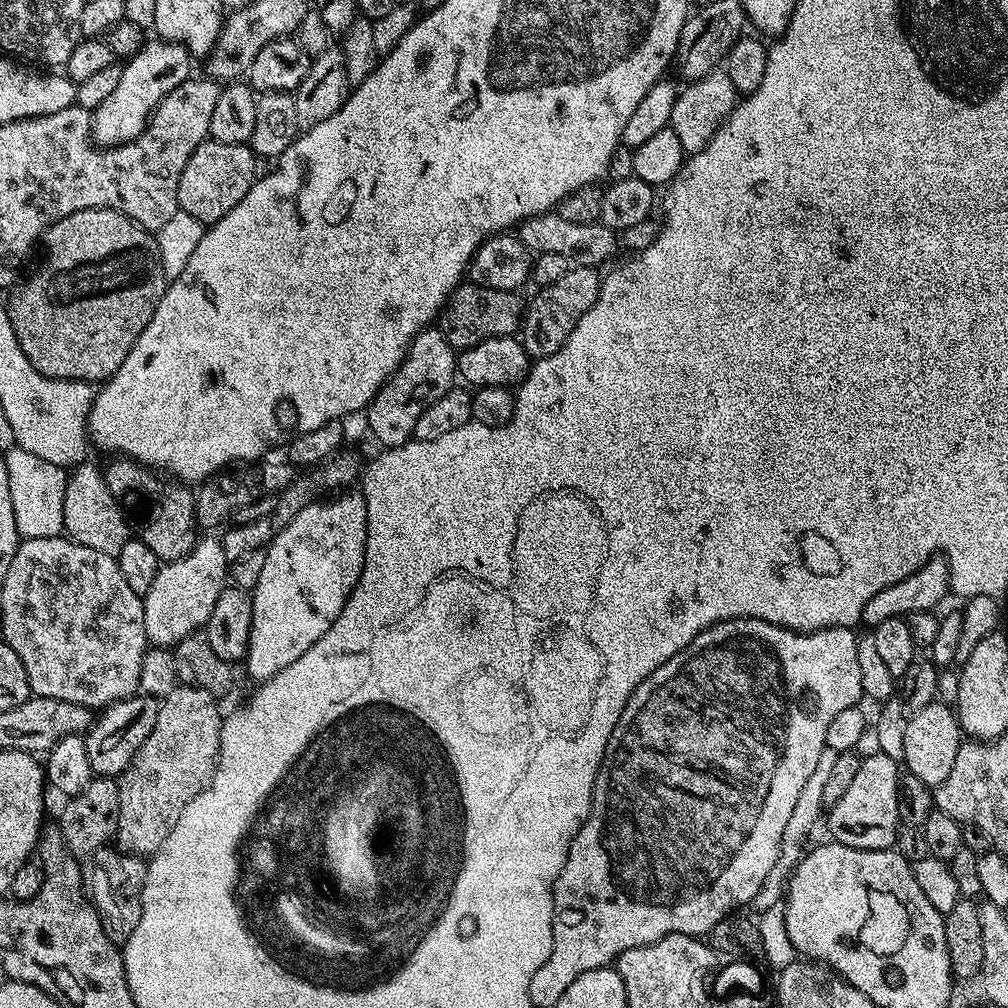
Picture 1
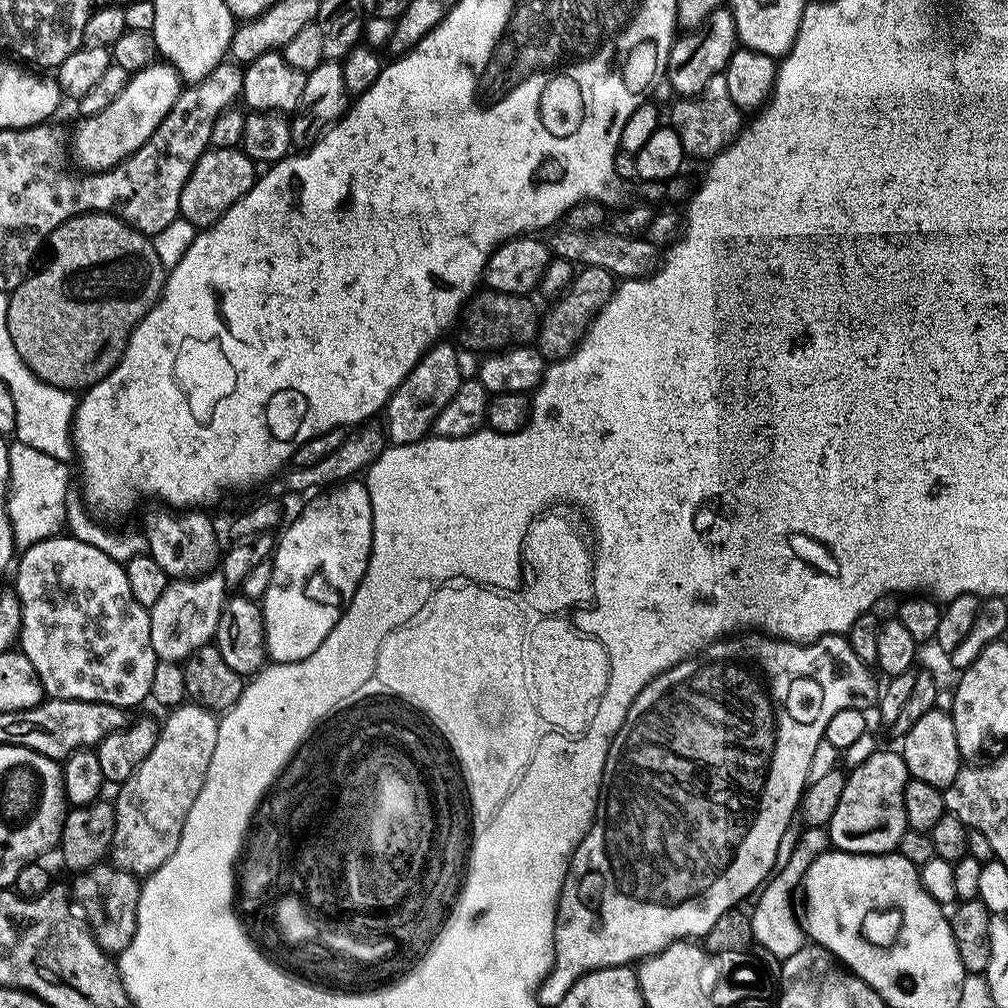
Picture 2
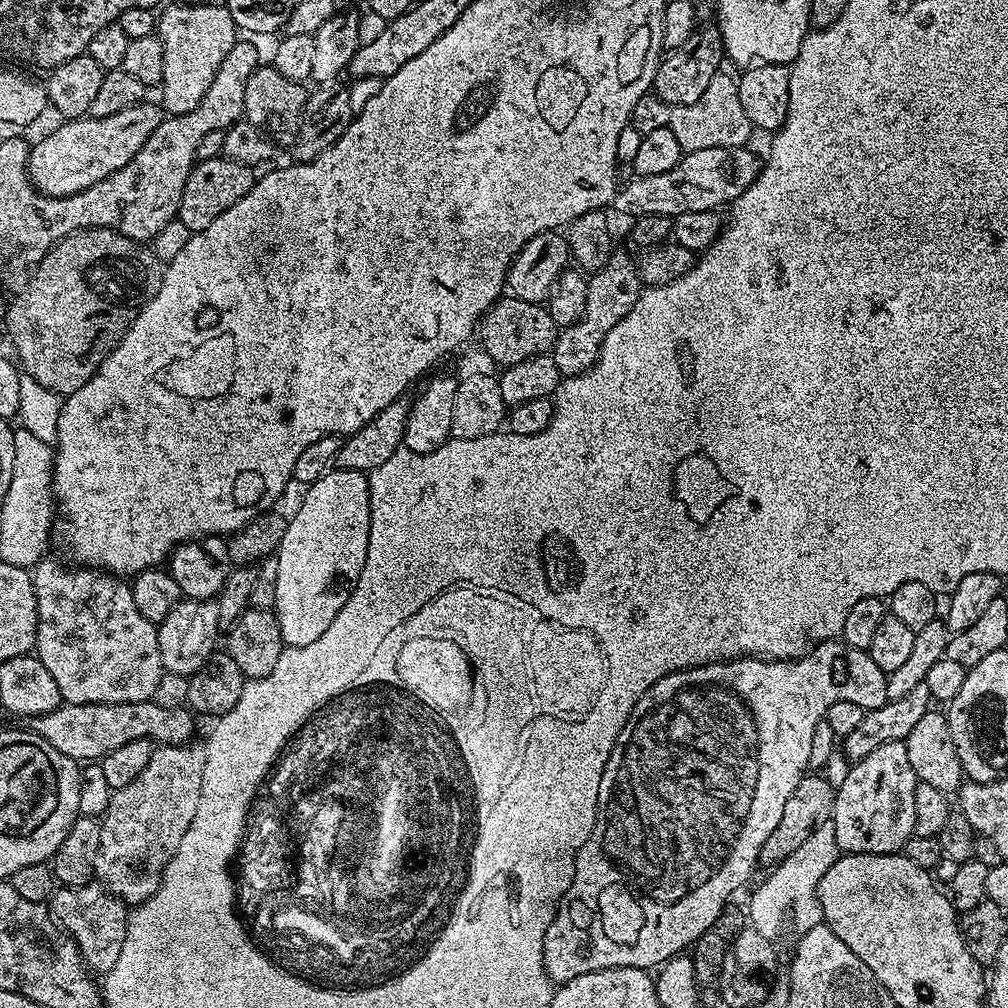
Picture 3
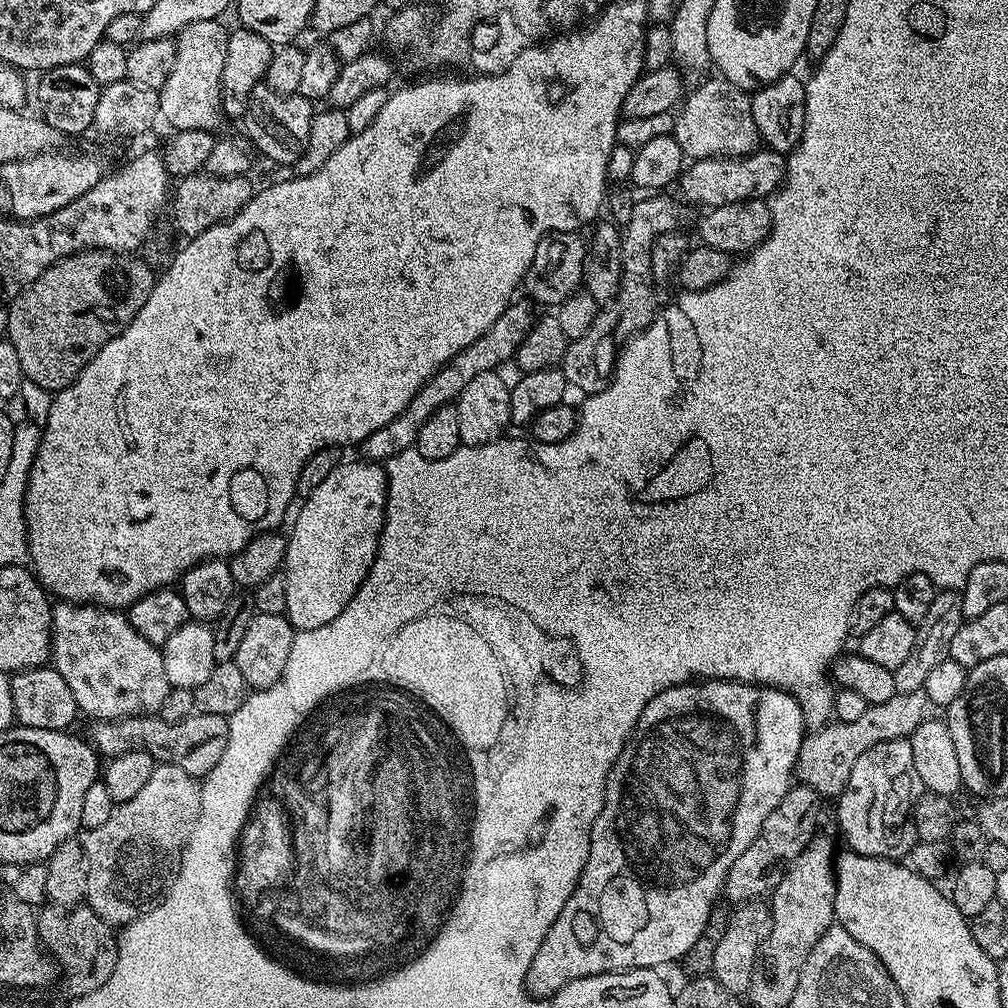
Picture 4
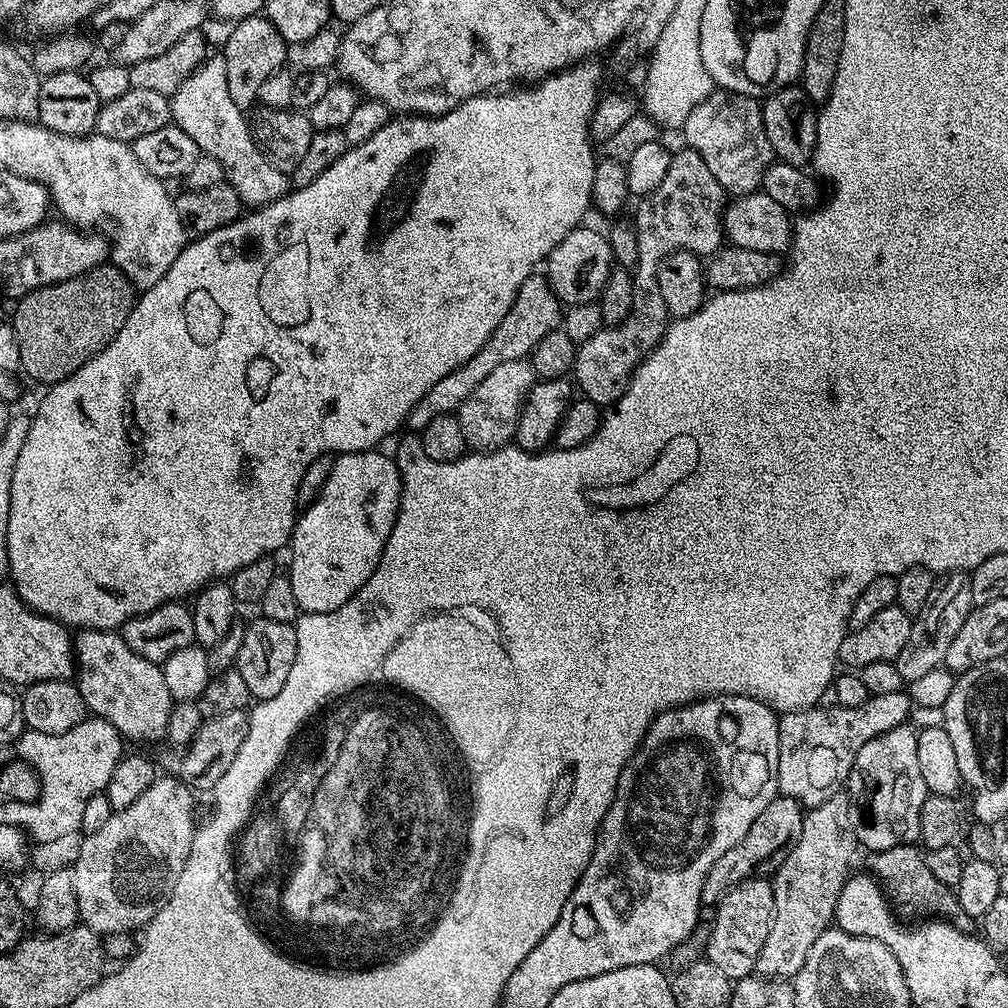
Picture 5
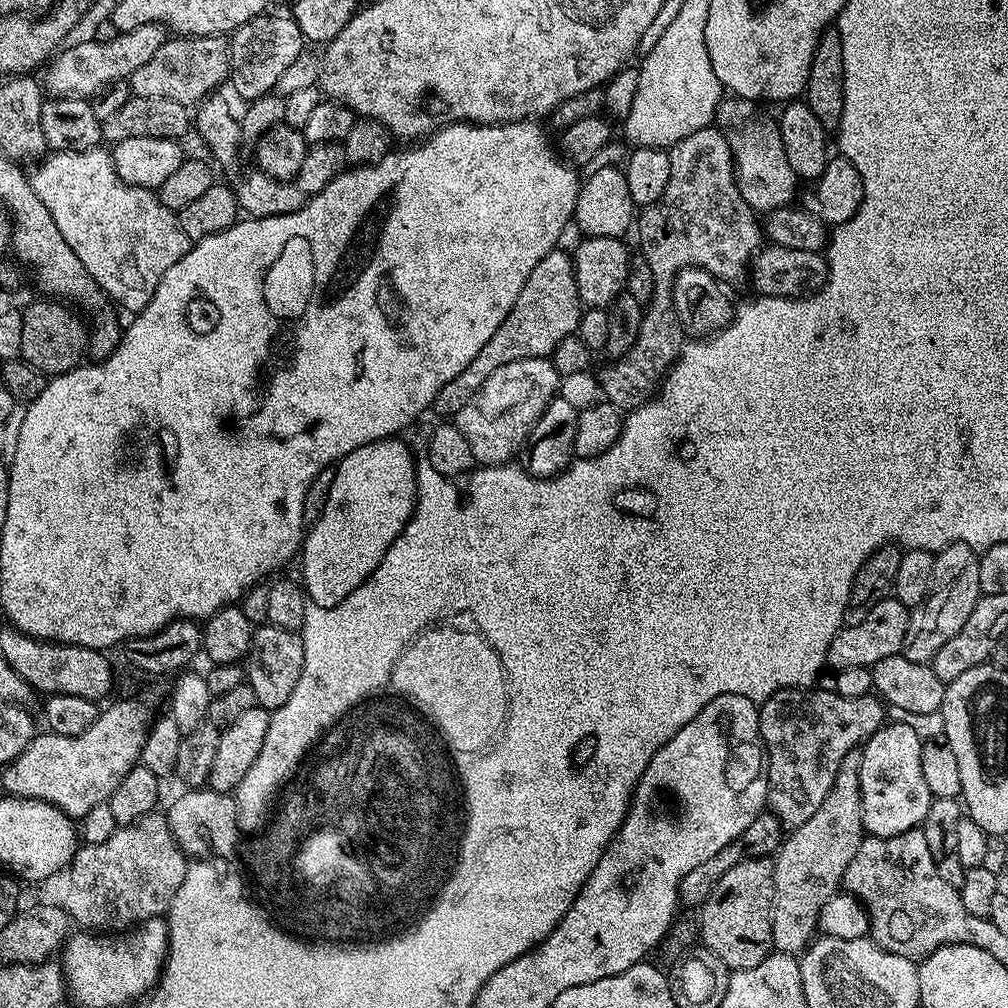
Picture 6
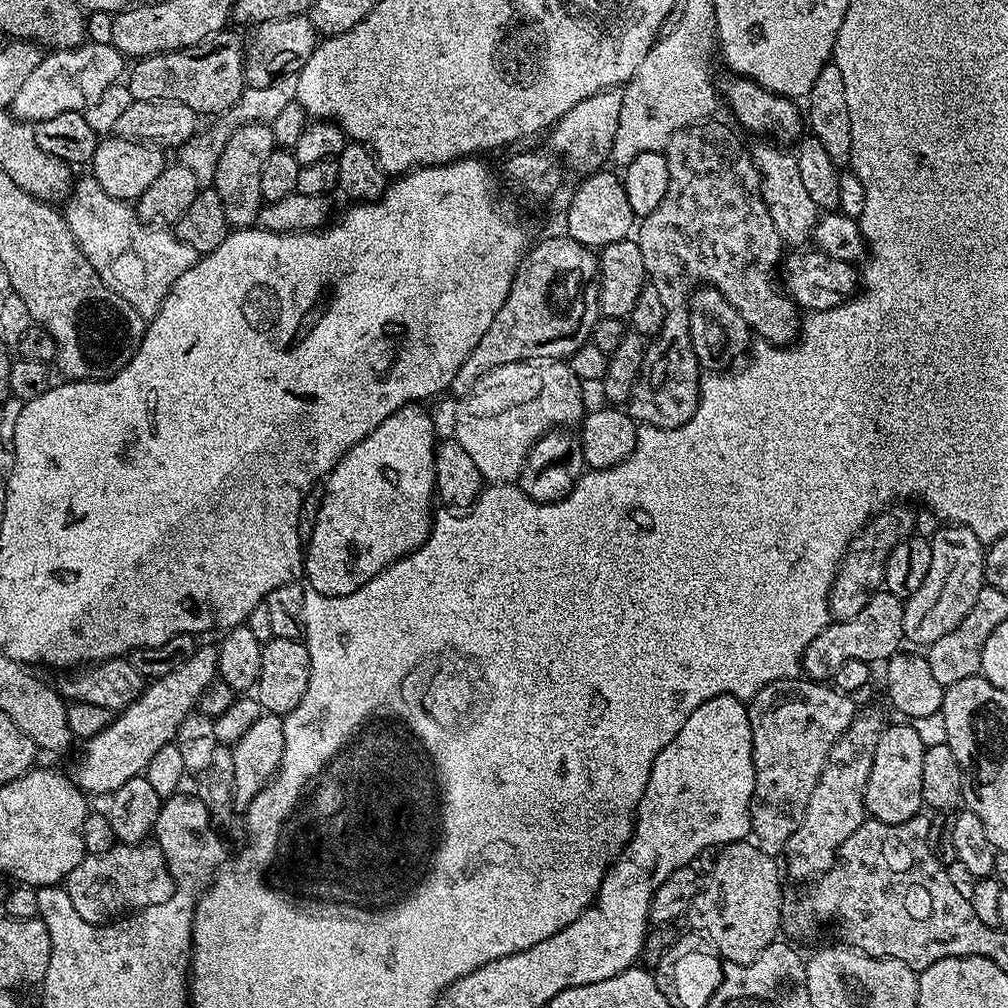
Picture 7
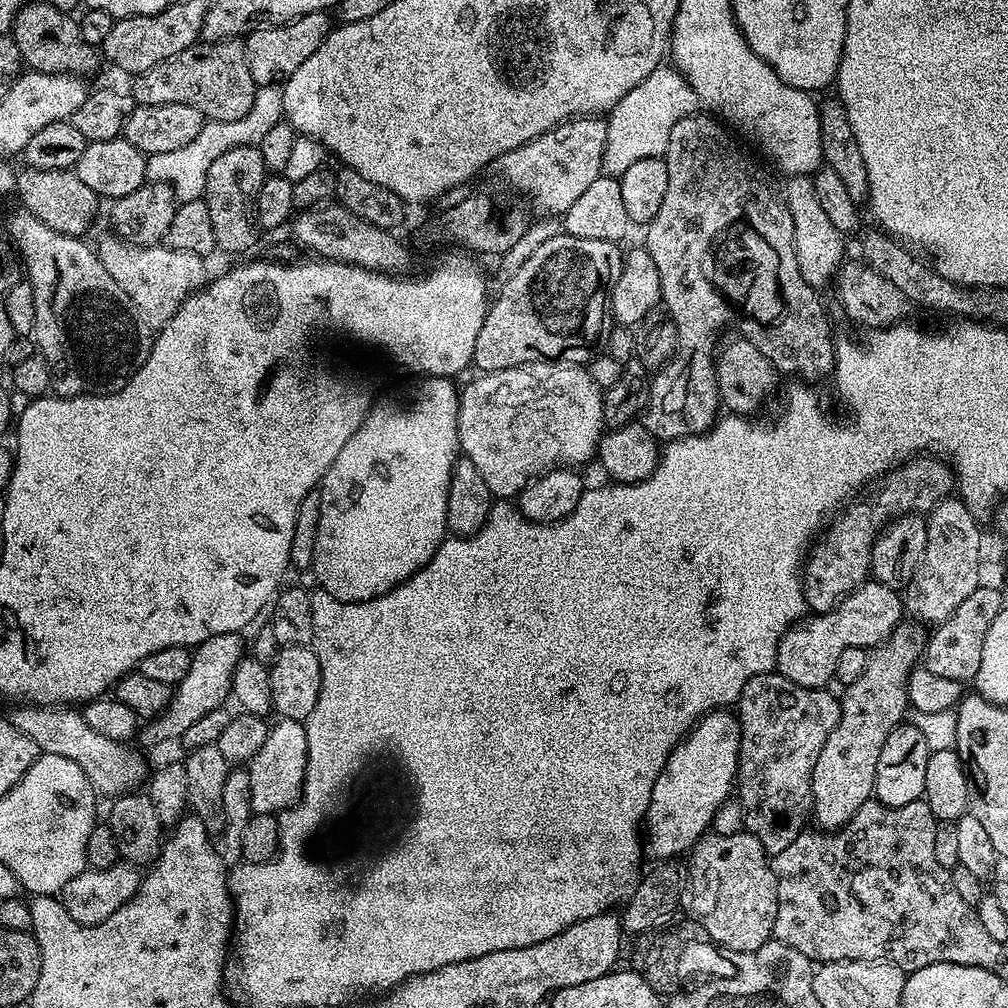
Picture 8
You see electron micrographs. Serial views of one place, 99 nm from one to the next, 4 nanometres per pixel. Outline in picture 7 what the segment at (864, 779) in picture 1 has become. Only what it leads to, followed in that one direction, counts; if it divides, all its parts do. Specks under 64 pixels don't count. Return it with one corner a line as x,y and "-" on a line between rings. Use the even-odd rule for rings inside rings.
909,723
891,724
878,738
878,750
874,750
874,766
870,770
870,782
866,790
864,806
867,815
887,824
904,822
917,815
925,807
922,798
922,758
925,746

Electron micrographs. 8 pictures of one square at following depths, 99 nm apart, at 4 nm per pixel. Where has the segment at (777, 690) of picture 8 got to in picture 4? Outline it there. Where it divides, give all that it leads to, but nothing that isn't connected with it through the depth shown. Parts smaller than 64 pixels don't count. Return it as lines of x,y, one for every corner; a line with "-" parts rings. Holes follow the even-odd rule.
923,690
896,692
886,698
886,702
870,704
866,714
854,722
829,722
824,728
809,731
796,759
795,779
813,788
821,798
839,797
850,778
850,770
854,770
854,762
858,762
870,746
878,746
878,742
907,740
929,715
929,707
928,695

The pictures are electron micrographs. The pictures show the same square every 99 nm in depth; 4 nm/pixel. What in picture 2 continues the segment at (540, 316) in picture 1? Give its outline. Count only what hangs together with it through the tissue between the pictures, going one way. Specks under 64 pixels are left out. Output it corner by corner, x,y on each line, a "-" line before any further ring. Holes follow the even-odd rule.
581,267
568,289
551,306
552,309
543,313
540,321
540,331
534,341
545,361
555,362
565,360
572,355
572,351
580,345
581,340
588,333
592,319
602,311
606,302
610,302
614,291
614,277
601,268

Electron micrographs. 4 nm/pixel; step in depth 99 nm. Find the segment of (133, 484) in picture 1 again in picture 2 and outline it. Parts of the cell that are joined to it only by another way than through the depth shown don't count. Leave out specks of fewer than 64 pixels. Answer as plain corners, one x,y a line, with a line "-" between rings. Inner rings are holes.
160,510
164,512
152,513
142,526
143,531
148,537
147,555
154,558
154,562
158,562
158,566
162,566
162,570
166,570
169,578
177,580
191,580
198,576
209,575
219,565
222,559
222,544
216,541
216,528
212,525
212,520
207,516
204,510
184,510
177,514
172,510

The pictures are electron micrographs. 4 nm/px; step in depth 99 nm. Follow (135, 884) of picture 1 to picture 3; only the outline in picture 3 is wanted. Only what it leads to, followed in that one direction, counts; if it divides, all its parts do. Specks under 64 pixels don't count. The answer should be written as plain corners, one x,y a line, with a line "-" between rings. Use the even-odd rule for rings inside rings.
99,882
83,884
77,888
60,886
50,899
53,921
71,936
80,948
84,965
93,974
106,974
114,970
114,962
122,955
122,945
126,942
129,905
119,900
108,888

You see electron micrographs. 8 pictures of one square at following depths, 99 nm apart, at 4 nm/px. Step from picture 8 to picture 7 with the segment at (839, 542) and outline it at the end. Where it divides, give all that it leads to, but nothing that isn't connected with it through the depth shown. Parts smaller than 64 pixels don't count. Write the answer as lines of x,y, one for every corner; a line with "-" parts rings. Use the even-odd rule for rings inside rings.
889,506
884,511
877,512
849,542
846,554
836,568
836,581
828,596
828,610
833,621
854,619
868,605
872,595
881,591
890,550
909,539
917,531
915,528
916,516
908,506

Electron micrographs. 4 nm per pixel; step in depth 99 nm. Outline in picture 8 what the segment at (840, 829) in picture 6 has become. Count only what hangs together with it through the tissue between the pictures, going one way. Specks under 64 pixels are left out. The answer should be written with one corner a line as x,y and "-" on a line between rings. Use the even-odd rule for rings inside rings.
899,623
883,644
869,651
866,670
858,677
858,682
847,685
843,689
844,696
839,697
840,717
828,731
826,746
822,746
822,754
818,762
814,762
812,771
810,812
821,829
843,828
865,802
873,799
878,754
882,754
890,730
902,723
910,708
908,679
921,659
922,645
926,640
925,634
923,636
919,630
915,623

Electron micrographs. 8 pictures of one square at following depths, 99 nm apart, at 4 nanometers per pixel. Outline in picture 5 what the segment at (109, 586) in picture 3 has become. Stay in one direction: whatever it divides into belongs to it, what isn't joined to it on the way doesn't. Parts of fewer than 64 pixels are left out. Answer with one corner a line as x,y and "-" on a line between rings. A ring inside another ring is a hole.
86,628
74,636
76,670
74,683
80,689
92,716
102,718
120,731
125,741
161,740
168,734
173,698
159,664
134,654
119,631

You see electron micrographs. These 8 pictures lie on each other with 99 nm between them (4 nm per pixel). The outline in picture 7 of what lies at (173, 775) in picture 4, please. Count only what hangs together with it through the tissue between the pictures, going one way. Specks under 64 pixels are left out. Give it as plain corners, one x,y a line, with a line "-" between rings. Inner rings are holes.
117,842
106,854
85,855
68,875
66,887
74,910
86,922
106,924
146,906
166,902
176,889
166,858
155,842
121,844

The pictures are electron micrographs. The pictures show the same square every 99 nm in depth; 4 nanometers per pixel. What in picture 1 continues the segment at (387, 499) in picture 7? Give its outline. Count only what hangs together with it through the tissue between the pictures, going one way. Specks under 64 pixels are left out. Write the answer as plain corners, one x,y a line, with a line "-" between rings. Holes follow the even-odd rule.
348,490
332,499
327,502
313,502
303,508
272,539
272,543
264,552
262,574
258,574
258,586
250,593
252,625
246,657
248,672
256,682
268,680
274,674
286,670
290,662
302,658
302,654
306,654
306,650
310,650
310,646
314,646
314,642
318,642
318,638
322,638
326,630
330,630
330,626
344,609
352,587
360,581
368,529
363,491

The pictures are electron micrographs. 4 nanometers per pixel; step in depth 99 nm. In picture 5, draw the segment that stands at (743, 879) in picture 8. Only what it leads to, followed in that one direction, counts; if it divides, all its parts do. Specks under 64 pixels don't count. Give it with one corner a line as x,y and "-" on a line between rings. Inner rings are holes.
767,879
743,880
738,886
730,889
720,903
715,905
716,917
710,923
708,933
708,951
706,959
713,968
722,970
728,979
735,982
753,975
758,962
758,954
762,950
762,942
766,942
766,934
770,934
770,922
774,918
774,890

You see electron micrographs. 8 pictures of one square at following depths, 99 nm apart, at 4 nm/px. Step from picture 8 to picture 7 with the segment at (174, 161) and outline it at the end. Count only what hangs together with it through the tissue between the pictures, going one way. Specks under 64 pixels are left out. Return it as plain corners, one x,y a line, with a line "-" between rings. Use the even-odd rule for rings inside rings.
292,74
280,76
274,82
270,82
270,86
245,87
244,92
238,98
238,102
228,109
223,118
217,119
220,121
209,132
201,131
193,136
187,144
183,145
182,153
184,152
184,156
182,156
182,163
194,172
194,178
202,186
211,185
216,173
216,163
222,154
222,146
226,146
226,142
233,130
241,128
243,124
271,125
272,120
278,118
279,112
295,101
297,90
298,82
296,81
296,76

